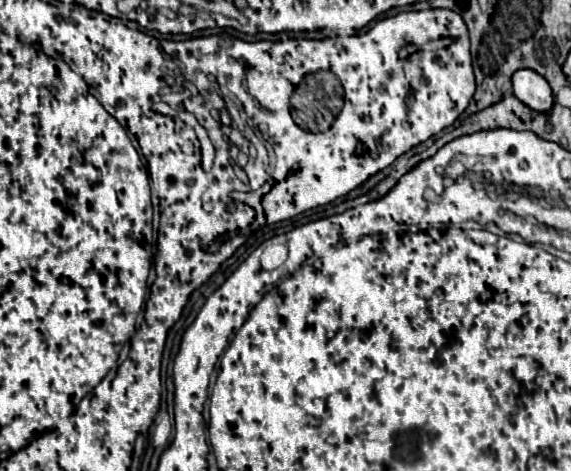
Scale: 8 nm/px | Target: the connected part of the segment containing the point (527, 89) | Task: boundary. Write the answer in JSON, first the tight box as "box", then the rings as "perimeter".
{"box":[511,69,553,111],"perimeter":[[[519,69],[511,77],[515,97],[521,99],[525,105],[529,105],[535,111],[549,111],[553,105],[553,93],[549,83],[535,73],[533,69]]]}

